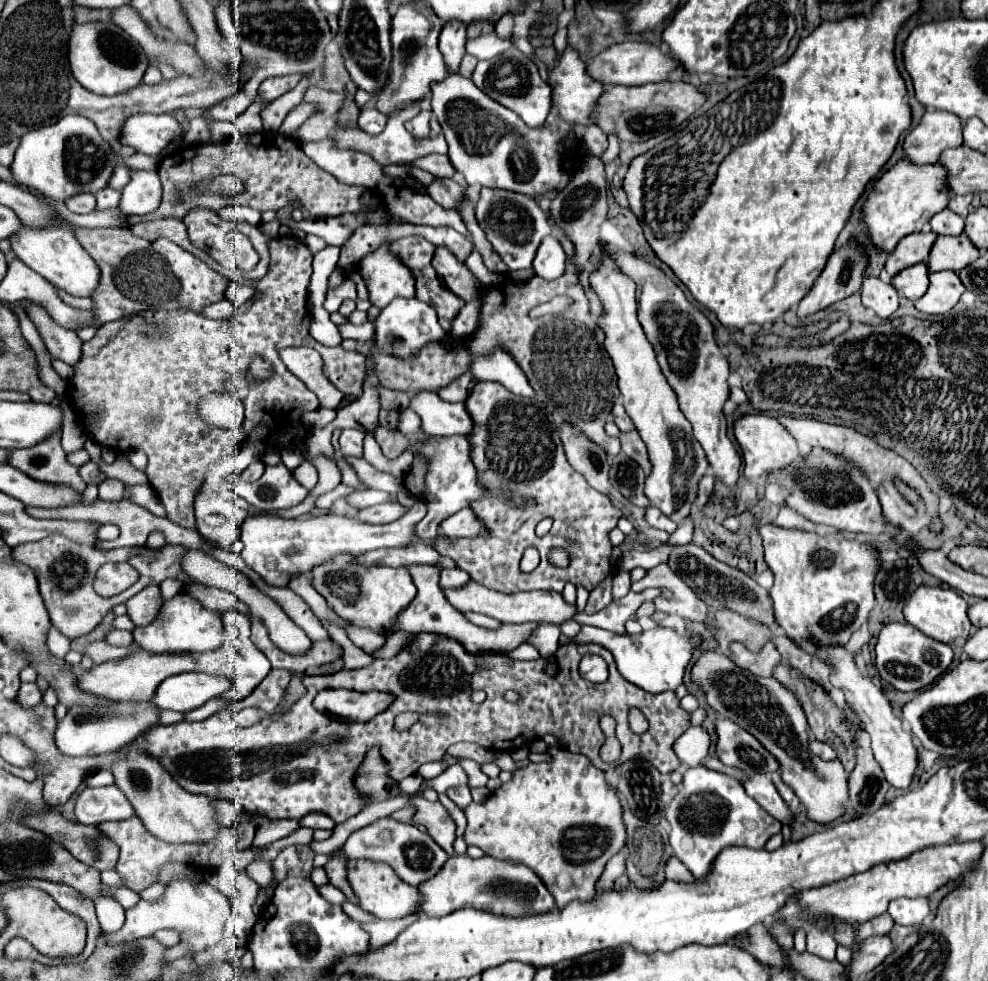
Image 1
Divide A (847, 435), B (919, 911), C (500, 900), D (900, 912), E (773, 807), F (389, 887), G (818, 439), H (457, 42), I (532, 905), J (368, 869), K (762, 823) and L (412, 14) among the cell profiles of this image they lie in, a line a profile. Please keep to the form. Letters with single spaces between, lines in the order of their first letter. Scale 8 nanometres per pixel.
A G
B D
C I
E
F J
H
K
L

